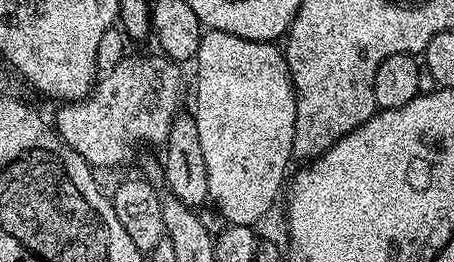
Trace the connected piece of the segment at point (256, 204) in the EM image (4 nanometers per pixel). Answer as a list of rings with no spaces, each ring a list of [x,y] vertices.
[[[206,31],[199,42],[199,50],[195,57],[197,64],[197,129],[199,130],[199,143],[203,146],[203,163],[207,165],[207,186],[209,187],[209,200],[211,204],[221,211],[226,225],[248,224],[256,225],[256,220],[261,220],[273,208],[281,188],[286,187],[287,173],[290,171],[289,160],[294,159],[293,139],[295,138],[295,110],[297,109],[297,94],[293,91],[293,79],[285,61],[285,53],[276,43],[263,40],[248,40],[239,38],[235,34],[226,32]]]

